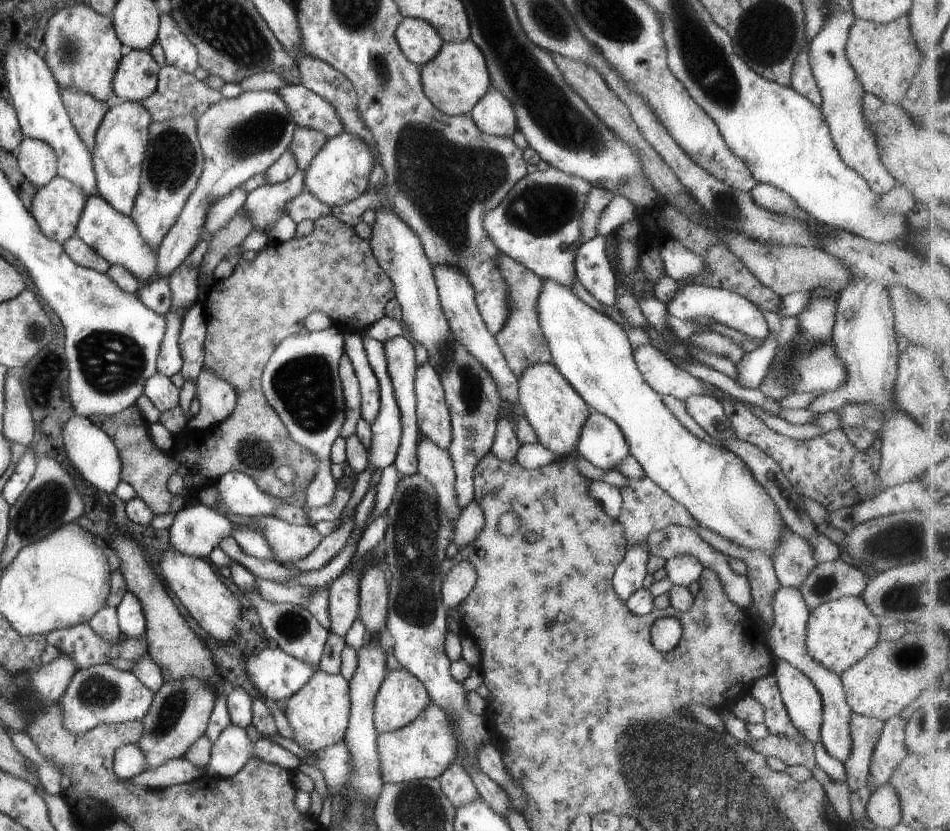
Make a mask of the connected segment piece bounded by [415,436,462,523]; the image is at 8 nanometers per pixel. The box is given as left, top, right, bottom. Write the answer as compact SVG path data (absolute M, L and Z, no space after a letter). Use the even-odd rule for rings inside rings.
M421 436L416 440L417 473L429 480L435 489L438 507L443 510L447 520L454 523L462 508L455 504L453 484L455 473L449 453L443 448L437 448L428 438Z

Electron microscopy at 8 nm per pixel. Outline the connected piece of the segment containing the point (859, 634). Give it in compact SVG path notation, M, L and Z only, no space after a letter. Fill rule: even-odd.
M841 596L833 602L821 603L808 612L805 631L807 654L823 668L839 675L845 668L861 660L878 642L881 623L882 621L865 606L860 596Z

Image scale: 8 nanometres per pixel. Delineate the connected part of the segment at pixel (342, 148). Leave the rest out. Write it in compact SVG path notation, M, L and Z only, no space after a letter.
M341 132L328 138L319 148L319 152L311 158L309 166L303 170L304 190L313 194L321 204L327 206L343 206L360 197L369 184L369 172L373 168L373 148L365 144L359 136L351 136L349 132Z

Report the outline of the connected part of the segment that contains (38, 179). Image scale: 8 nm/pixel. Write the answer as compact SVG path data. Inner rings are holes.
M24 137L17 148L19 172L37 188L57 177L57 152L43 140Z

